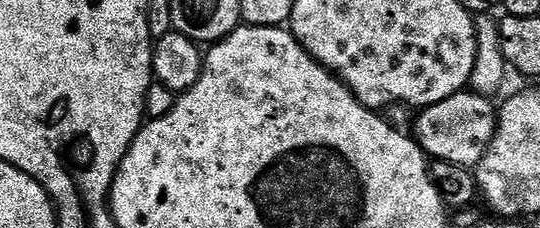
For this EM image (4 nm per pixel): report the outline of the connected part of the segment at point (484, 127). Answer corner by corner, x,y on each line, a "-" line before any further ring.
464,90
445,98
445,102
437,102
433,106
422,109
415,120
414,139
420,148
427,153
432,161
444,160
450,164
456,164
462,168
474,169
476,164
481,162
489,142
495,136
495,126
497,123
496,105
491,105
492,101
488,97
480,96
474,90

